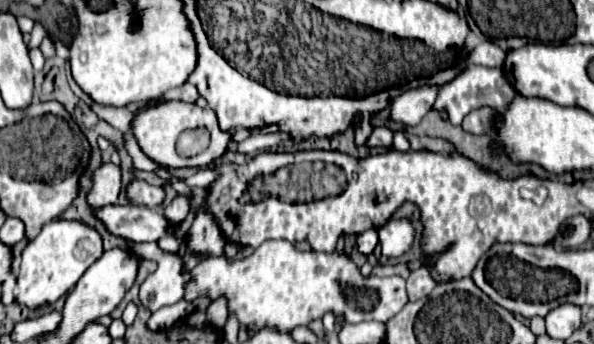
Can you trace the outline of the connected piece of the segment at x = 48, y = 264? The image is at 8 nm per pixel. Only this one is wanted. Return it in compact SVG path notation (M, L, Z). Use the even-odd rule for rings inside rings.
M56 219L42 227L38 237L30 241L22 253L18 271L18 295L16 301L26 307L40 307L58 301L70 291L82 273L104 253L102 235L80 219Z

